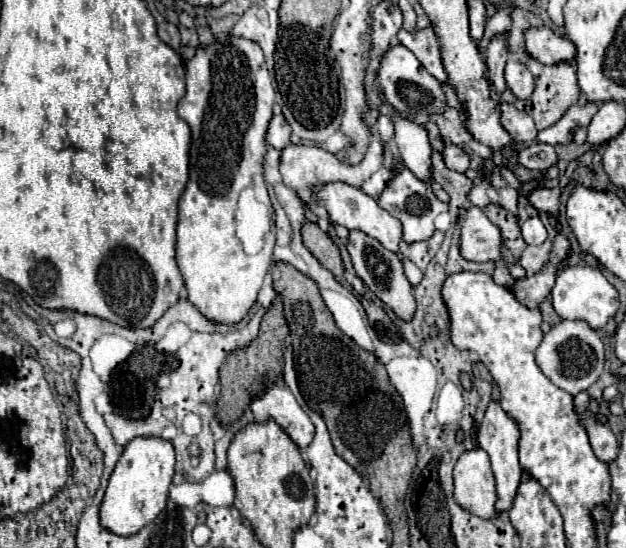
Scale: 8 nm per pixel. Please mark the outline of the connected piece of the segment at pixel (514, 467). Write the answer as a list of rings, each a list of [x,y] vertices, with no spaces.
[[[490,400],[484,420],[478,426],[478,446],[488,452],[490,462],[492,462],[492,472],[496,478],[496,492],[498,492],[498,502],[496,502],[498,512],[510,510],[510,504],[514,502],[514,496],[516,496],[516,490],[520,484],[522,468],[518,462],[518,438],[520,438],[520,430],[518,430],[518,424],[514,422],[514,418],[510,418],[510,414],[506,414],[502,410],[500,400]]]

